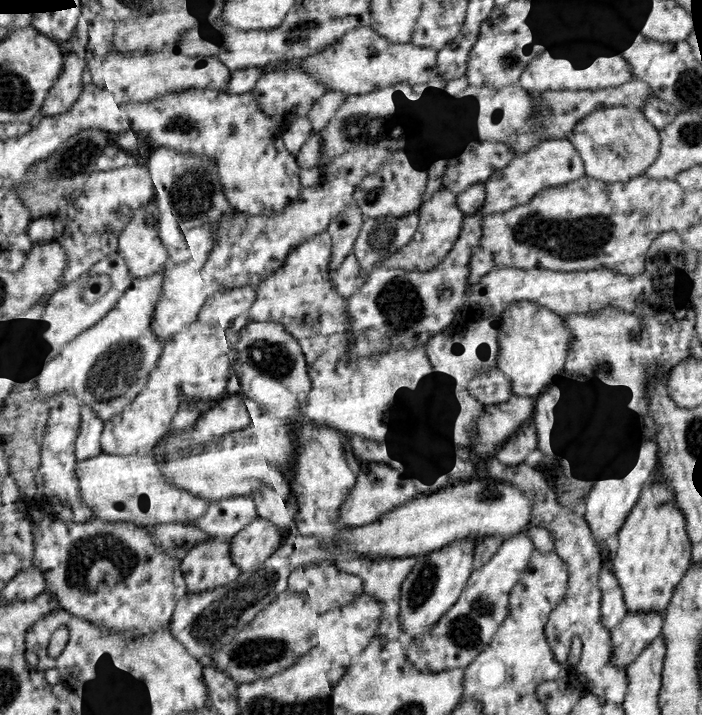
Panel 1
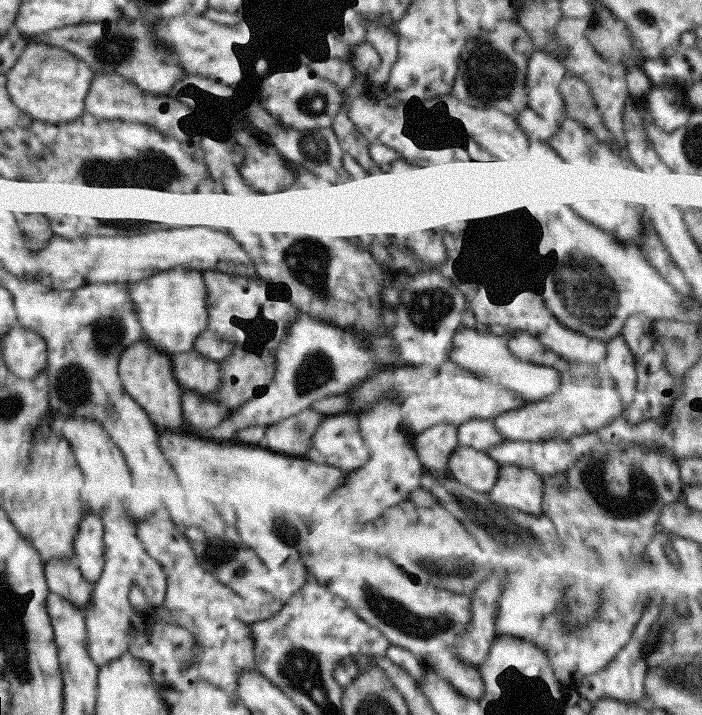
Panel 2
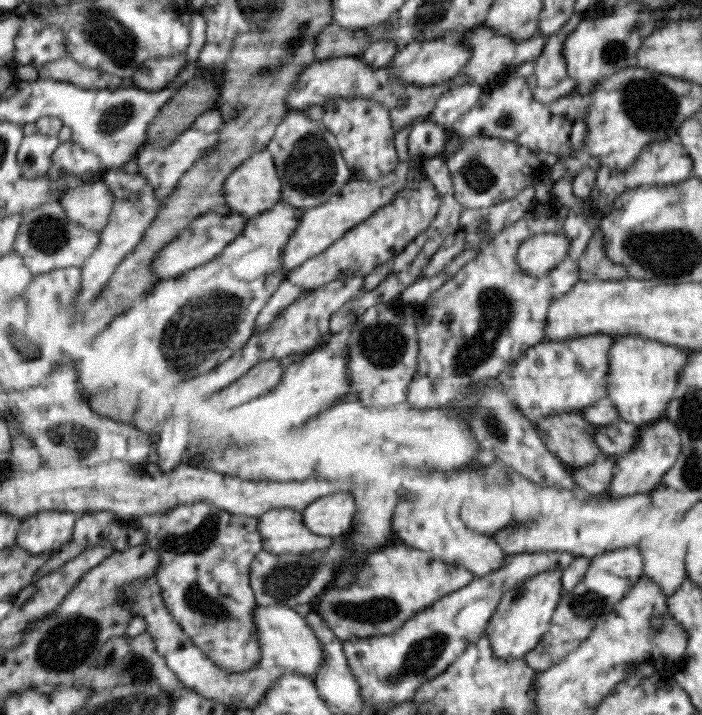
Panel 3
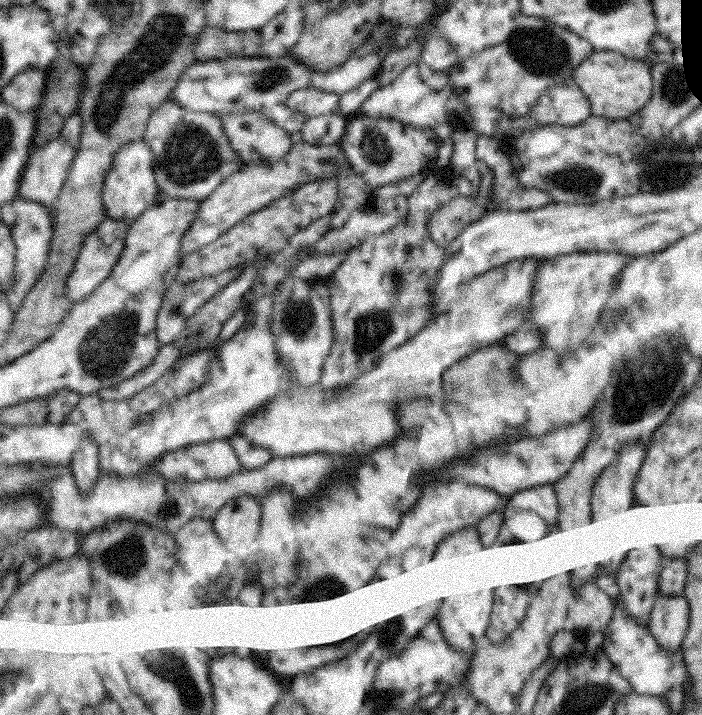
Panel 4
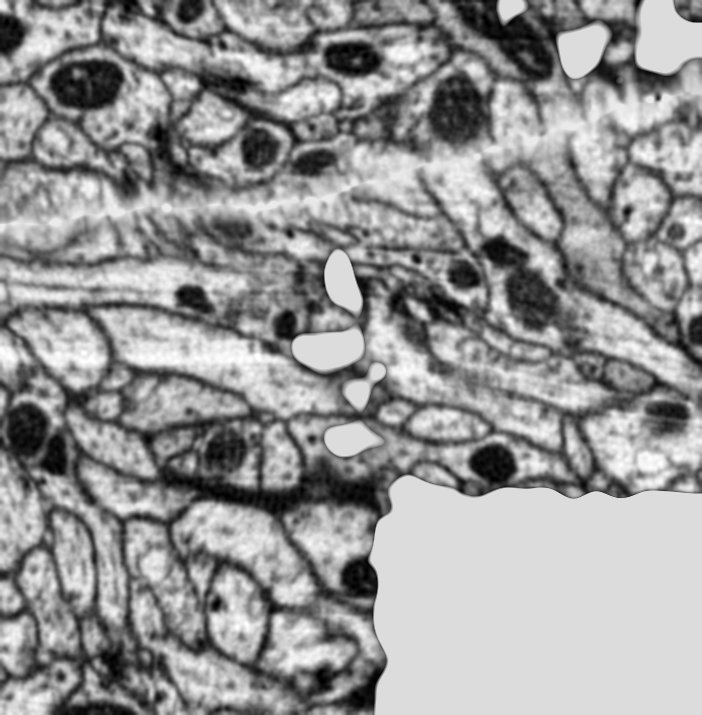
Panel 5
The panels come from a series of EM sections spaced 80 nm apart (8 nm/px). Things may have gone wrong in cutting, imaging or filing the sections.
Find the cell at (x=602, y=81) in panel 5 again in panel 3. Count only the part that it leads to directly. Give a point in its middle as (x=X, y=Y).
(x=162, y=166)

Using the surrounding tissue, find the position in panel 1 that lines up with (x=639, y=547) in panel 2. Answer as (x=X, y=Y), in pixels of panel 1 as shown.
(x=90, y=628)

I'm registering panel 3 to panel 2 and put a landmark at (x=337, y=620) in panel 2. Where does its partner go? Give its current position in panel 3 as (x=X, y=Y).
(x=467, y=676)

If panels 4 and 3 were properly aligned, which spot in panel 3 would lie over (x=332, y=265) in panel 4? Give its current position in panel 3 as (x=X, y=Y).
(x=421, y=292)

